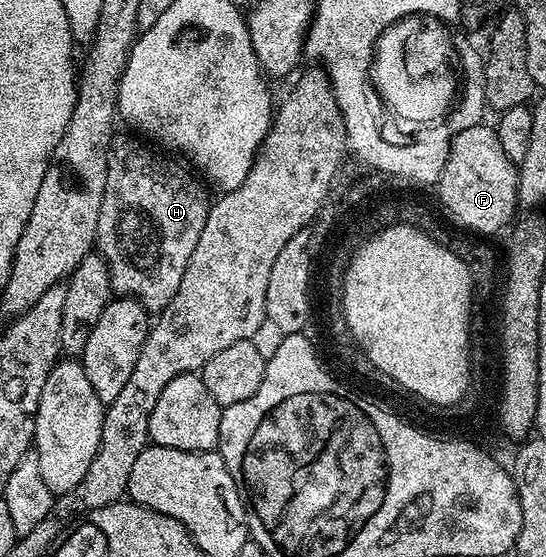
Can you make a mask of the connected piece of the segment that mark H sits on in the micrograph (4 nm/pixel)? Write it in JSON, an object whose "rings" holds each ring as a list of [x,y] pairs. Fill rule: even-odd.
{"rings":[[[118,135],[110,142],[110,150],[108,151],[108,179],[104,183],[104,203],[100,203],[100,219],[96,227],[96,249],[108,263],[111,290],[115,294],[124,297],[133,297],[134,300],[141,303],[147,313],[157,315],[168,307],[168,303],[172,303],[172,295],[176,295],[176,291],[180,287],[180,279],[184,279],[184,271],[192,259],[192,251],[196,251],[196,243],[200,240],[200,231],[204,231],[204,223],[206,222],[210,205],[208,204],[208,200],[206,201],[205,191],[176,162],[169,161],[166,157],[161,157],[161,155],[166,155],[155,151],[145,140],[139,139],[134,135],[129,136],[122,137],[122,135]]]}

